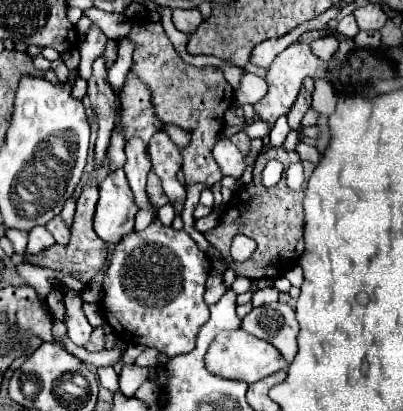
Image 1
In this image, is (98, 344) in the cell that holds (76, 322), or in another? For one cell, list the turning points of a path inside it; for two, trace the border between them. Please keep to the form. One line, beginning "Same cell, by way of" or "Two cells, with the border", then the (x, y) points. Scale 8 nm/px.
Two cells, with the border (83, 347), (83, 345), (87, 345), (87, 343), (90, 341), (90, 336), (92, 335), (93, 328)

